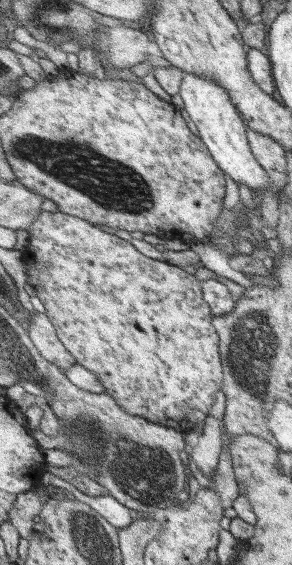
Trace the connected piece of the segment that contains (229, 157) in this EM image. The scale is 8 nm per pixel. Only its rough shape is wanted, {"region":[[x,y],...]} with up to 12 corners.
{"region":[[185,73],[185,115],[219,167],[251,190],[272,177],[228,91]]}

